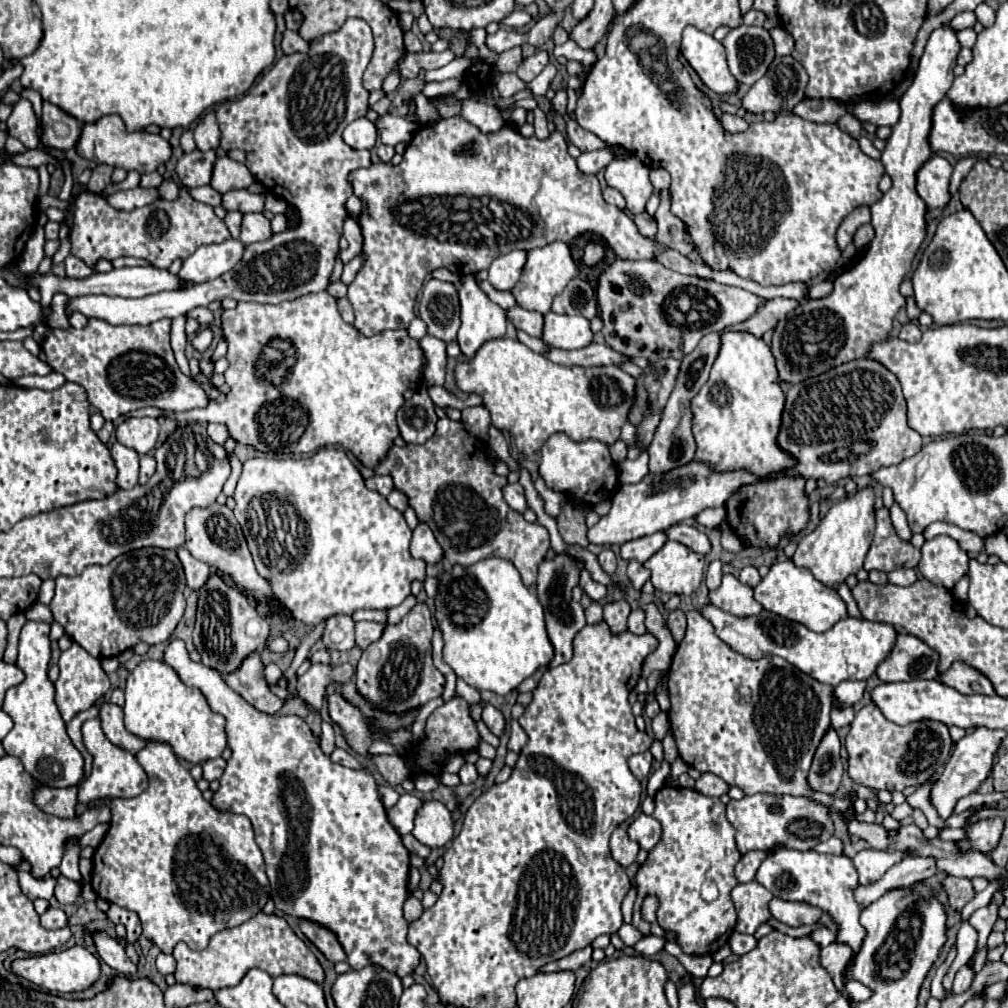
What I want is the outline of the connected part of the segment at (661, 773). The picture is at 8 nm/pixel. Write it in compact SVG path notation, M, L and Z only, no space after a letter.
M662 761L660 768L655 771L648 779L647 793L654 797L663 786L665 779L670 775L670 764Z

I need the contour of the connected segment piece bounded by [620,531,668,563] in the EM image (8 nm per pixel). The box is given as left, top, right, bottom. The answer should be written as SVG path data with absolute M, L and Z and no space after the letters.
M662 531L658 533L652 533L652 535L646 535L646 537L640 537L640 539L632 539L630 543L624 543L620 545L620 557L630 561L630 559L636 559L640 563L648 561L664 543L666 543L666 535Z

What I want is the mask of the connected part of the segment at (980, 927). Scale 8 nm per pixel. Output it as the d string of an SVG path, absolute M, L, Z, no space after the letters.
M990 903L988 907L982 907L982 909L978 909L970 915L968 921L978 931L978 949L976 949L976 953L986 945L986 939L992 931L996 919L998 919L998 905L996 903Z

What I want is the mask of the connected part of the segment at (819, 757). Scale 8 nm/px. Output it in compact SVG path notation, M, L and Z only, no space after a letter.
M830 727L826 735L822 737L812 767L808 773L808 783L816 791L824 793L836 793L842 779L842 761L840 761L840 739L836 735L836 729Z

